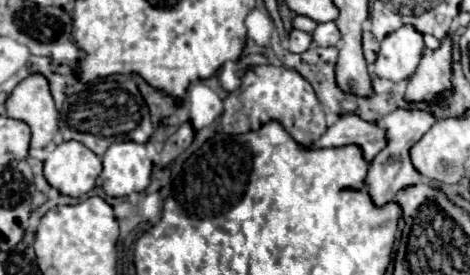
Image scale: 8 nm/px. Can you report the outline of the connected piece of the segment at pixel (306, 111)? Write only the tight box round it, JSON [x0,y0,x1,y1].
[223,66,327,146]

